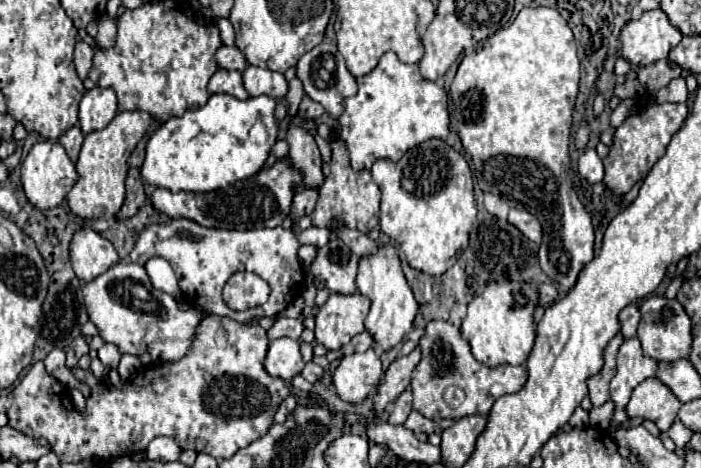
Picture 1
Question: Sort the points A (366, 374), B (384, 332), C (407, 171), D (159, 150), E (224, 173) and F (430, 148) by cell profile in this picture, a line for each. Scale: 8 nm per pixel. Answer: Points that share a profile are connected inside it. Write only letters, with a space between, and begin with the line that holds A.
A
B
C F
D E

